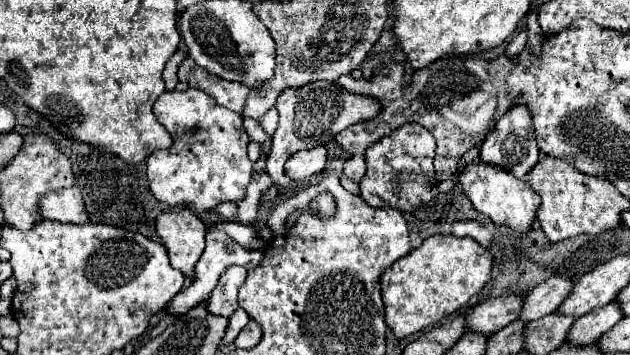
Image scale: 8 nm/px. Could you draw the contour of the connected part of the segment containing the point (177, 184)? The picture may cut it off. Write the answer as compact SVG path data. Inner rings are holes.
M188 89L162 93L154 103L154 115L174 139L172 147L156 149L156 153L150 153L150 157L146 159L150 191L158 201L166 205L190 205L194 211L208 211L222 201L242 201L246 197L246 187L252 179L254 163L246 153L246 145L250 139L238 113L216 105L216 101L200 89Z

